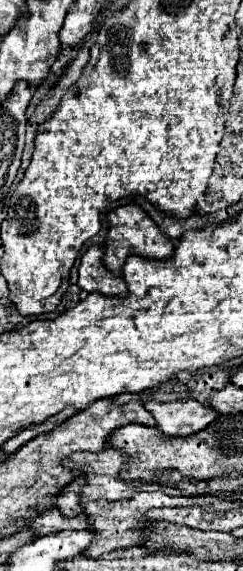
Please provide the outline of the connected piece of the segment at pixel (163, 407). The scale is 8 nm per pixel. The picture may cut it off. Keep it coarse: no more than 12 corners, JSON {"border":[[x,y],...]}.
{"border":[[196,399],[148,401],[158,429],[188,437],[218,413]]}

